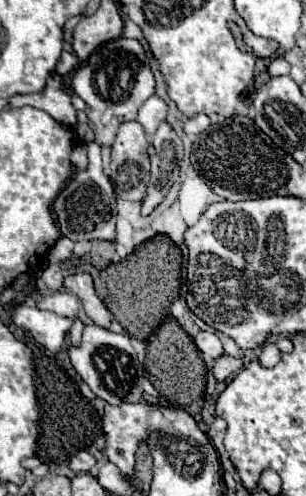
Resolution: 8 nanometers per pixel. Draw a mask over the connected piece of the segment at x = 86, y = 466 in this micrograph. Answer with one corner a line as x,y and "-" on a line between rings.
80,450
80,452
70,460
68,468
70,468
72,472
76,472
76,474
84,474
84,472
90,472
90,470
94,468
94,464
96,464
94,456
90,456
86,450

